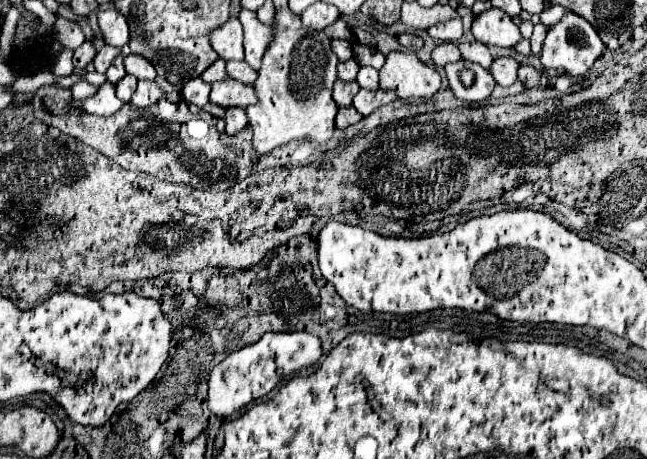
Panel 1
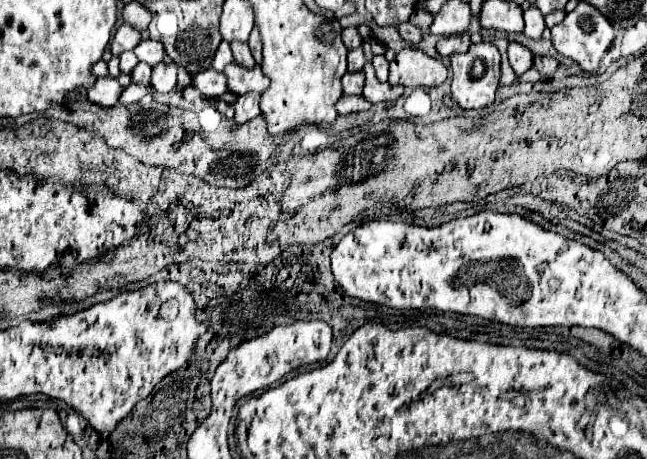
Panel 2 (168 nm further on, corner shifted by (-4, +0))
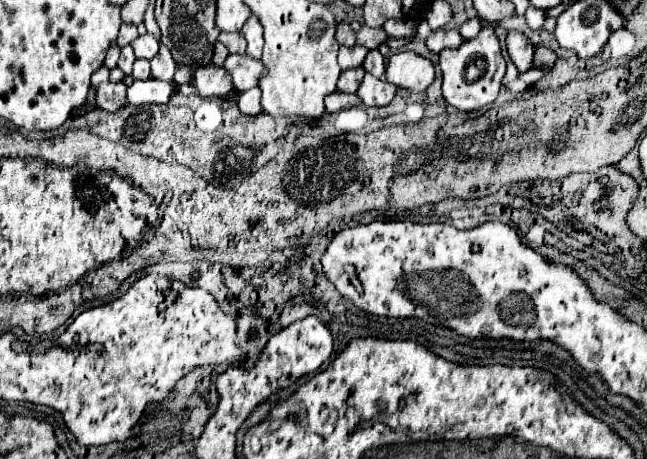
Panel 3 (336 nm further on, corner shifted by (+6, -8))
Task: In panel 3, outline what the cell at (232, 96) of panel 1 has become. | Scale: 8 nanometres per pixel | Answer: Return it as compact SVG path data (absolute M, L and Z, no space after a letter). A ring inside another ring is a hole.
M247 53L243 55L229 55L225 61L225 69L233 77L235 91L243 93L251 89L253 85L259 83L259 77L265 75L265 65L261 65L259 59L249 57Z

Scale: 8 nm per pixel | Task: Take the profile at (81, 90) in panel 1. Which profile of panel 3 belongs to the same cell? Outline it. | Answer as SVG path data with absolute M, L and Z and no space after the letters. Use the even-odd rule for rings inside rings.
M123 81L103 83L97 87L97 107L105 111L117 111L125 105L125 93L127 93L127 85Z

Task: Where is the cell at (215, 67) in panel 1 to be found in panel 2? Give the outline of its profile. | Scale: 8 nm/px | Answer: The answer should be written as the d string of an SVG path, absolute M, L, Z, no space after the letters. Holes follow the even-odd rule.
M221 43L219 45L219 49L217 49L217 53L215 53L215 57L213 57L213 69L215 71L223 71L225 69L225 65L229 65L233 61L233 55L231 55L231 49L229 49L229 43Z

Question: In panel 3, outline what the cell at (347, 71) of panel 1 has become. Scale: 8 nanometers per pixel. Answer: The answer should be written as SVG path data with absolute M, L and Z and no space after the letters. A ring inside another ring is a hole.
M355 45L355 47L341 47L341 49L339 49L339 65L341 65L341 69L361 67L365 55L367 55L367 49L365 49L363 45Z

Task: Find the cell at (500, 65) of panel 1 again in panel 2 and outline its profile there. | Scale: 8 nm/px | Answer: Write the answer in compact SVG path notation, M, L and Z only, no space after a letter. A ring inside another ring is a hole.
M509 43L507 53L509 53L509 65L513 67L513 71L515 71L517 77L523 75L527 69L531 69L531 65L533 65L533 55L531 55L529 49L525 49L525 47L519 45L519 43Z

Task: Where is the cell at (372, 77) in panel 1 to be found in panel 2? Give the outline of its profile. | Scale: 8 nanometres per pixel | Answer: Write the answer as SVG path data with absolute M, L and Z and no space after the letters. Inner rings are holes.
M375 55L373 57L373 67L375 67L375 75L379 77L379 81L387 81L389 75L389 63L383 55Z

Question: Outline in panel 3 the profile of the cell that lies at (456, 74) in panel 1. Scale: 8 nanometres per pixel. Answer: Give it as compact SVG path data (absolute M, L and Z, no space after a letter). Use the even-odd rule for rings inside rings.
M491 25L483 27L475 39L463 39L457 49L443 49L439 53L439 65L443 69L443 97L449 105L461 111L479 111L491 105L497 99L501 79L507 69L499 37Z

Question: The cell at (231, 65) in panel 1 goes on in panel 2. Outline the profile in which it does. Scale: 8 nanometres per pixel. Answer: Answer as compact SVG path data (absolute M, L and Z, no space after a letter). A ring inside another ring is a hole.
M235 41L235 45L231 45L231 51L233 51L235 61L239 61L239 65L243 65L245 69L253 69L257 65L249 47L247 47L247 43L237 43Z

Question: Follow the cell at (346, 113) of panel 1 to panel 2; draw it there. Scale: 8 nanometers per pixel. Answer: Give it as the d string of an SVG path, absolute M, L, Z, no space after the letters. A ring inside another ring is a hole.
M341 97L339 99L339 105L337 105L337 111L339 115L349 115L349 113L357 113L357 111L365 111L369 109L371 103L365 101L363 97Z

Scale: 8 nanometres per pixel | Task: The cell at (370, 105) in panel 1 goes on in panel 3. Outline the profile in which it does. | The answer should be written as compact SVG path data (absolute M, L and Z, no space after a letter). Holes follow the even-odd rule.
M365 73L356 94L361 97L363 105L373 107L373 105L389 105L391 99L395 97L395 91L397 91L397 87L389 85L383 79L373 77L371 73Z

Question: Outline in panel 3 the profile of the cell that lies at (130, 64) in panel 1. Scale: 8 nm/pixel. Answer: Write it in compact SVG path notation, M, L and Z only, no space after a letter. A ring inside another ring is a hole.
M145 33L145 35L139 35L137 41L131 43L133 49L135 49L135 55L137 59L151 59L157 51L159 51L159 39L155 39L151 33Z

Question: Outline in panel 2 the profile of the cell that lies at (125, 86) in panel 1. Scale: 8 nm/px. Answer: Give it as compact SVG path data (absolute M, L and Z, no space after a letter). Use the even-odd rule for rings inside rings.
M139 63L133 71L131 71L131 81L139 83L139 85L149 85L149 77L151 77L151 67L147 63Z

